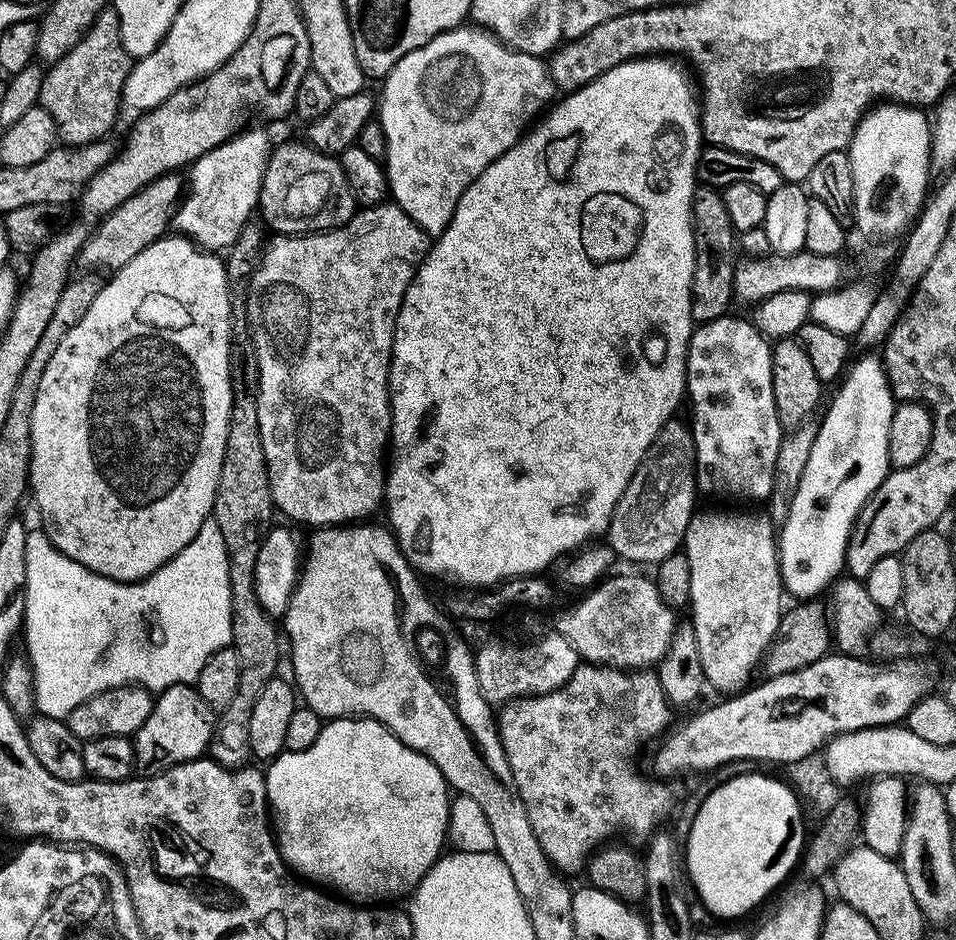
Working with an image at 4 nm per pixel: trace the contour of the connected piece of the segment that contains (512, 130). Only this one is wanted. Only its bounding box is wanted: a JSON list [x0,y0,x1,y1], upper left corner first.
[378,27,553,238]

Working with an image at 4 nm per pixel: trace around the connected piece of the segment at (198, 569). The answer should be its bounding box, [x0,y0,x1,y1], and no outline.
[22,518,232,718]

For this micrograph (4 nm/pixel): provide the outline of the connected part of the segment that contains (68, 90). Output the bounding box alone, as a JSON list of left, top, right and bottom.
[39,6,132,147]

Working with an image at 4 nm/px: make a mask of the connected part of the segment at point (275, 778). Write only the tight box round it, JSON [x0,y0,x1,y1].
[264,718,450,906]

